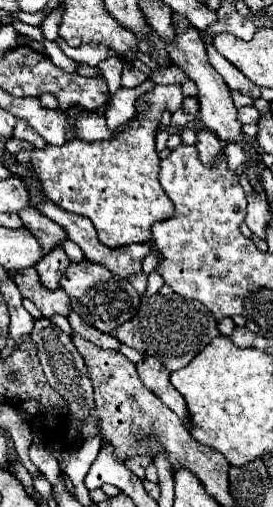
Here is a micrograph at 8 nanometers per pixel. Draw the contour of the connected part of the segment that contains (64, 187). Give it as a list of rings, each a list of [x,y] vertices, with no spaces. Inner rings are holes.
[[[156,84],[150,92],[138,96],[138,100],[150,104],[150,108],[138,112],[134,124],[118,132],[118,136],[94,144],[82,140],[72,140],[62,146],[46,144],[42,150],[18,152],[16,160],[20,164],[32,164],[42,190],[60,208],[90,218],[98,232],[98,240],[108,248],[148,242],[152,224],[168,220],[174,214],[174,204],[158,182],[160,158],[154,146],[154,136],[162,112],[176,112],[182,98],[180,84]]]

